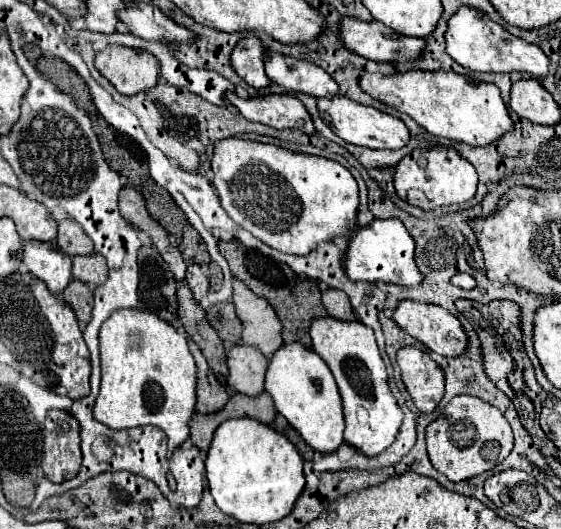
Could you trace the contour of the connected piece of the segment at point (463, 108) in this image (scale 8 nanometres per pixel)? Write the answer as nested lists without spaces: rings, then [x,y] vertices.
[[[411,69],[405,73],[379,75],[363,73],[359,77],[361,91],[369,93],[385,105],[395,107],[415,119],[425,131],[437,137],[455,139],[467,145],[489,145],[497,141],[503,133],[513,129],[513,121],[501,99],[497,85],[471,81],[455,71],[419,71]]]

